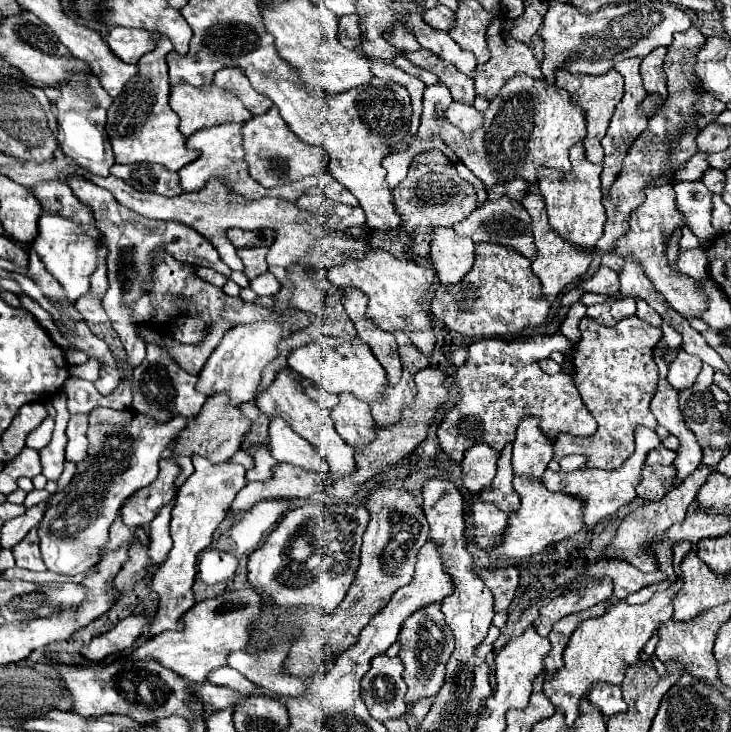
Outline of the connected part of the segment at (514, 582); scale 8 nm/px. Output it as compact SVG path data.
M506 564L500 568L482 568L480 578L494 594L494 624L502 628L508 620L508 606L514 600L514 592L518 588L518 568L516 564Z

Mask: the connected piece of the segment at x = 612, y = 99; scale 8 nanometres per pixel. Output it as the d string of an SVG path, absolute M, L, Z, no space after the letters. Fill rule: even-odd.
M560 68L556 72L556 86L568 90L570 100L584 110L588 134L586 134L586 138L582 142L584 142L586 158L594 164L600 164L604 160L604 150L602 150L600 140L604 138L604 134L608 130L608 122L610 122L610 118L614 114L614 106L620 102L622 94L624 94L624 88L622 88L624 78L618 76L618 72L614 72L614 70L610 70L608 74L602 74L602 76L590 76L590 74L572 74L572 72Z

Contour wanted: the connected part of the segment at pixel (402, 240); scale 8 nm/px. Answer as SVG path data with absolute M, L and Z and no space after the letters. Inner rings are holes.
M440 150L418 154L410 164L408 176L392 190L392 194L404 226L398 234L388 236L374 230L370 244L374 244L374 248L386 248L402 260L412 260L414 256L428 258L432 226L454 226L456 222L462 222L478 204L474 186L458 176L454 164Z

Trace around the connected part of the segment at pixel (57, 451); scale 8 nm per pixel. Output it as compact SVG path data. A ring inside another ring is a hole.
M60 392L52 398L52 404L56 408L56 426L54 426L54 434L52 434L52 440L48 446L44 446L40 452L44 456L40 456L40 462L42 462L42 474L48 478L48 480L58 480L62 470L64 470L64 446L66 446L66 422L70 418L68 410L66 410L66 394Z

